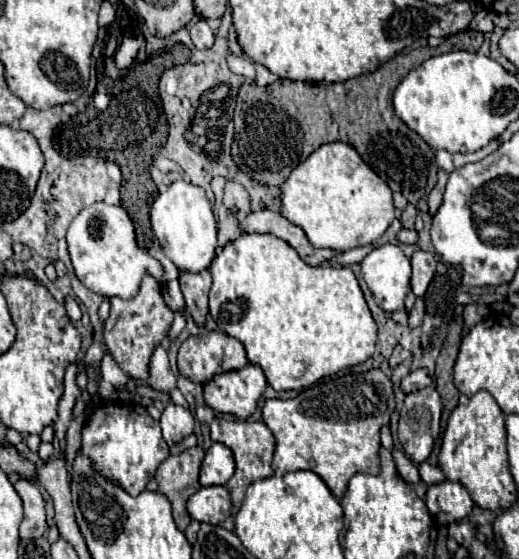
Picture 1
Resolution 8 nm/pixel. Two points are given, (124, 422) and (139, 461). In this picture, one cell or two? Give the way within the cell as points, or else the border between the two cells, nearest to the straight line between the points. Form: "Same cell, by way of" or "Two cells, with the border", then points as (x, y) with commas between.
Same cell, by way of (121, 430)

